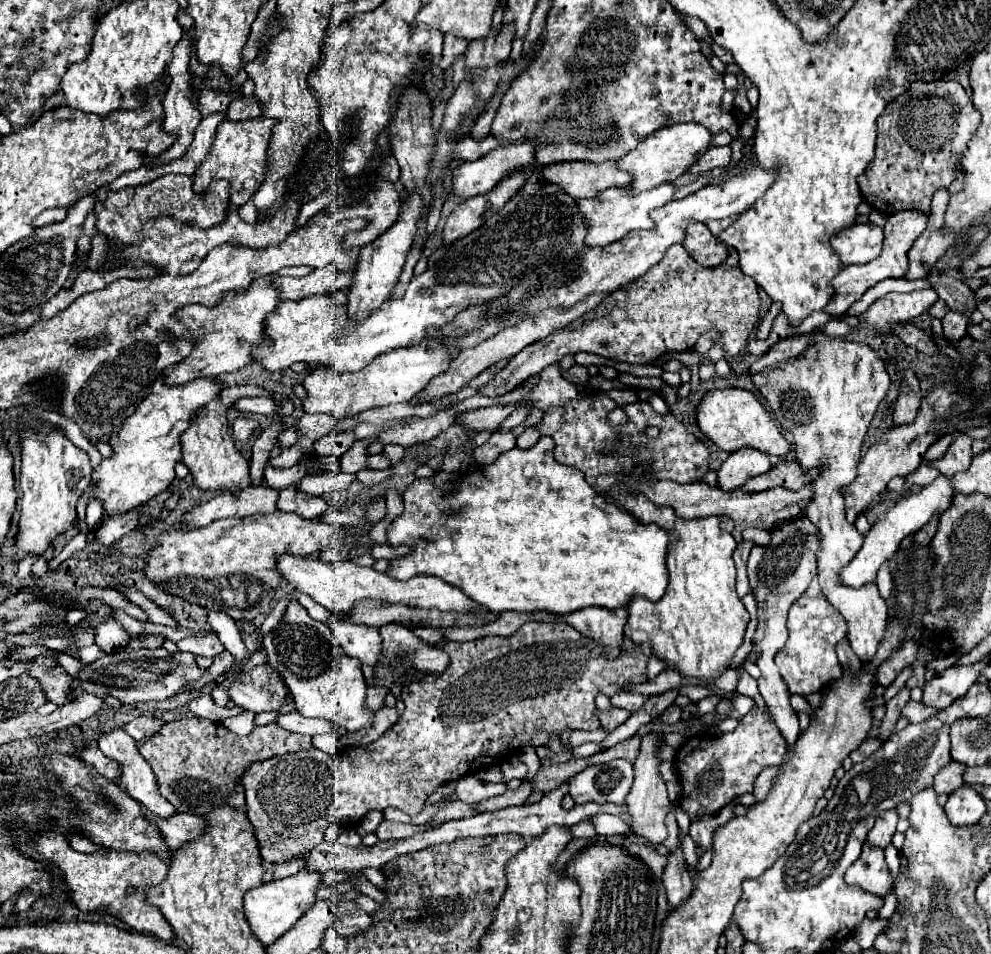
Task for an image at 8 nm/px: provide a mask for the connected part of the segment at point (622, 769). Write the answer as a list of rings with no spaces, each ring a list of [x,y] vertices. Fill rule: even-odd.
[[[613,759],[605,767],[587,767],[569,779],[569,795],[577,805],[583,803],[615,803],[621,805],[633,783],[633,763]],[[631,775],[631,777],[617,777]]]

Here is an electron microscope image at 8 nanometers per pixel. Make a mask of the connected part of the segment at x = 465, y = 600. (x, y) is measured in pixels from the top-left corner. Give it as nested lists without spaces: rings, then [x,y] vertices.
[[[277,555],[277,571],[285,583],[309,595],[329,611],[333,609],[349,611],[353,601],[369,597],[369,599],[383,599],[387,603],[403,603],[421,609],[437,607],[439,611],[473,611],[481,615],[487,613],[485,607],[471,601],[467,595],[463,595],[463,591],[431,575],[417,575],[407,581],[395,581],[385,573],[377,573],[373,567],[361,567],[355,565],[353,561],[323,561],[317,557],[293,557],[293,555]]]

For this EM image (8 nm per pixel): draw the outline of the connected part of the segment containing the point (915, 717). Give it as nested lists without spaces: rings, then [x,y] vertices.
[[[911,699],[911,701],[905,705],[905,709],[901,711],[901,717],[909,719],[909,723],[921,723],[923,719],[929,719],[929,717],[935,715],[935,713],[937,713],[937,709],[923,707],[923,703]]]

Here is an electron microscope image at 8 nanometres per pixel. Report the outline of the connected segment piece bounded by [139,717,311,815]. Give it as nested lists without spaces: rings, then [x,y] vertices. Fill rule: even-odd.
[[[191,717],[165,723],[161,731],[139,749],[139,753],[153,769],[159,793],[177,809],[177,813],[205,815],[213,807],[221,805],[227,795],[231,795],[235,779],[241,777],[251,763],[265,761],[289,751],[305,751],[309,747],[309,735],[285,731],[275,723],[255,727],[249,735],[239,737],[221,723]]]

